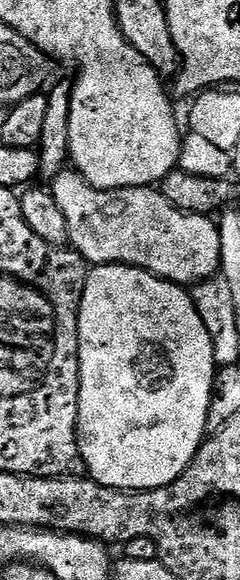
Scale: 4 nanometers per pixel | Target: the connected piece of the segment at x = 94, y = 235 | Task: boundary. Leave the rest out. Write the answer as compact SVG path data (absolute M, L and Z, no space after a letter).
M66 170L50 187L58 206L62 206L62 214L66 214L71 247L81 252L89 265L131 264L181 286L203 284L221 271L222 238L219 223L212 216L178 210L178 206L171 204L159 187L96 188L79 170Z

